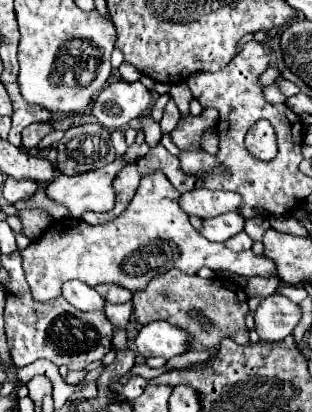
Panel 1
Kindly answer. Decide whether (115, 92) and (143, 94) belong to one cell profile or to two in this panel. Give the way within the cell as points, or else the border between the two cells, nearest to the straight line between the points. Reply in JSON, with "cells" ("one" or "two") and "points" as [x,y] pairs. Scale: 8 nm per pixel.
{"cells":"one","points":[[129,92]]}

